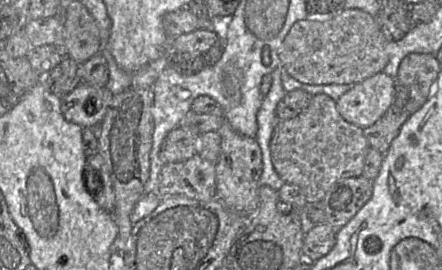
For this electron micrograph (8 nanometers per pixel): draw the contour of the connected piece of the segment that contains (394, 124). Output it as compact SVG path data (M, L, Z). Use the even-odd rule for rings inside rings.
M396 82L395 97L385 112L373 125L363 128L363 133L371 148L385 154L391 142L400 132L402 125L410 117L406 110L407 91Z

